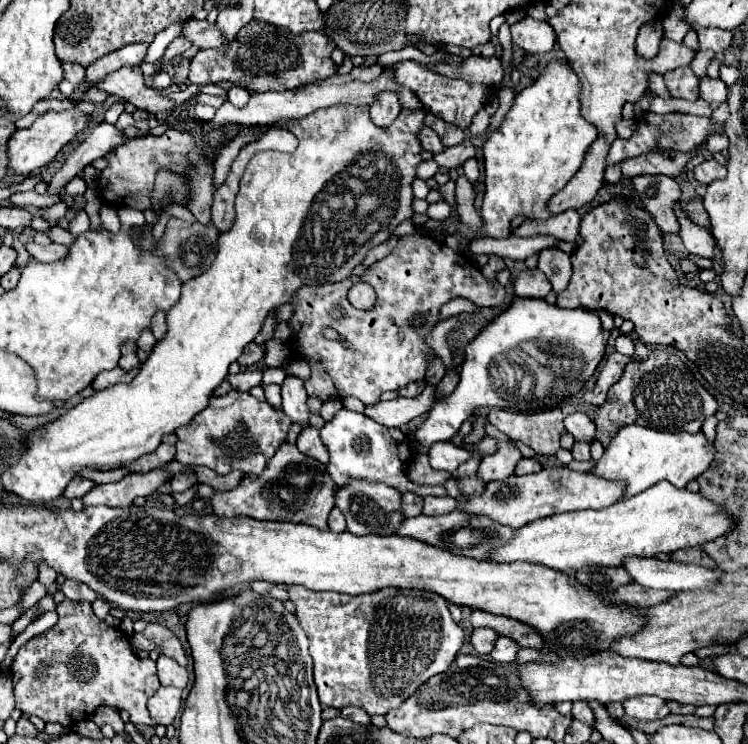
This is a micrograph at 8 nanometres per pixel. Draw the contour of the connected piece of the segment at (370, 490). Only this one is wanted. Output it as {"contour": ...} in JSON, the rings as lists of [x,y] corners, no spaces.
{"contour":[[[353,480],[349,486],[337,490],[337,506],[347,518],[347,530],[351,534],[363,536],[363,534],[395,534],[397,526],[405,520],[401,514],[401,494],[393,490],[391,486],[383,484],[369,484],[361,480]]]}

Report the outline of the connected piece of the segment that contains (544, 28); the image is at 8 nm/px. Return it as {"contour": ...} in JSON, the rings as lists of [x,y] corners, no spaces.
{"contour":[[[531,16],[513,24],[511,34],[513,34],[513,44],[517,44],[519,48],[523,48],[529,54],[549,52],[555,44],[553,28],[547,22],[533,20]]]}

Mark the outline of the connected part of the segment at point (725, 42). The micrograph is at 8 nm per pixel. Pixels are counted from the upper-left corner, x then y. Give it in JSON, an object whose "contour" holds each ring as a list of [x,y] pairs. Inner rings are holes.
{"contour":[[[703,28],[697,32],[701,50],[713,50],[715,54],[723,54],[723,50],[729,46],[731,32],[717,30],[717,28]]]}

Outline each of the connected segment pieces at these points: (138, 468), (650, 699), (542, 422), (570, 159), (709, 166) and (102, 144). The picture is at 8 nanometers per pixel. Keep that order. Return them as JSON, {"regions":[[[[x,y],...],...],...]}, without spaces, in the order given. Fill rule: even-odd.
{"regions":[[[[161,444],[155,452],[145,454],[141,458],[137,458],[137,462],[127,464],[127,470],[129,472],[149,472],[149,470],[157,470],[157,468],[167,466],[173,460],[173,456],[175,456],[175,446]]],[[[637,696],[623,702],[625,714],[637,720],[661,720],[669,714],[669,708],[665,700],[659,700],[657,696]]],[[[569,404],[557,410],[535,412],[535,414],[491,408],[487,418],[497,430],[507,434],[511,440],[525,442],[543,456],[553,456],[559,450],[559,436],[565,430],[563,420],[567,414],[573,412],[575,408]]],[[[551,62],[533,86],[515,96],[515,104],[503,124],[483,146],[485,154],[485,196],[483,196],[483,234],[507,238],[509,222],[515,216],[547,220],[547,202],[579,170],[583,156],[597,138],[595,126],[581,118],[581,84],[567,62]]],[[[707,160],[693,170],[695,180],[701,184],[711,184],[715,180],[721,180],[721,178],[725,178],[725,174],[727,174],[727,168],[721,166],[717,160]]],[[[107,122],[97,124],[91,130],[91,134],[85,138],[85,142],[81,142],[67,156],[67,160],[61,166],[61,170],[51,178],[47,194],[59,194],[63,190],[63,186],[77,176],[79,170],[83,170],[95,158],[103,158],[107,152],[111,152],[113,148],[117,148],[123,142],[125,142],[125,138],[123,138],[121,130],[117,130],[114,125],[107,124]]]]}

